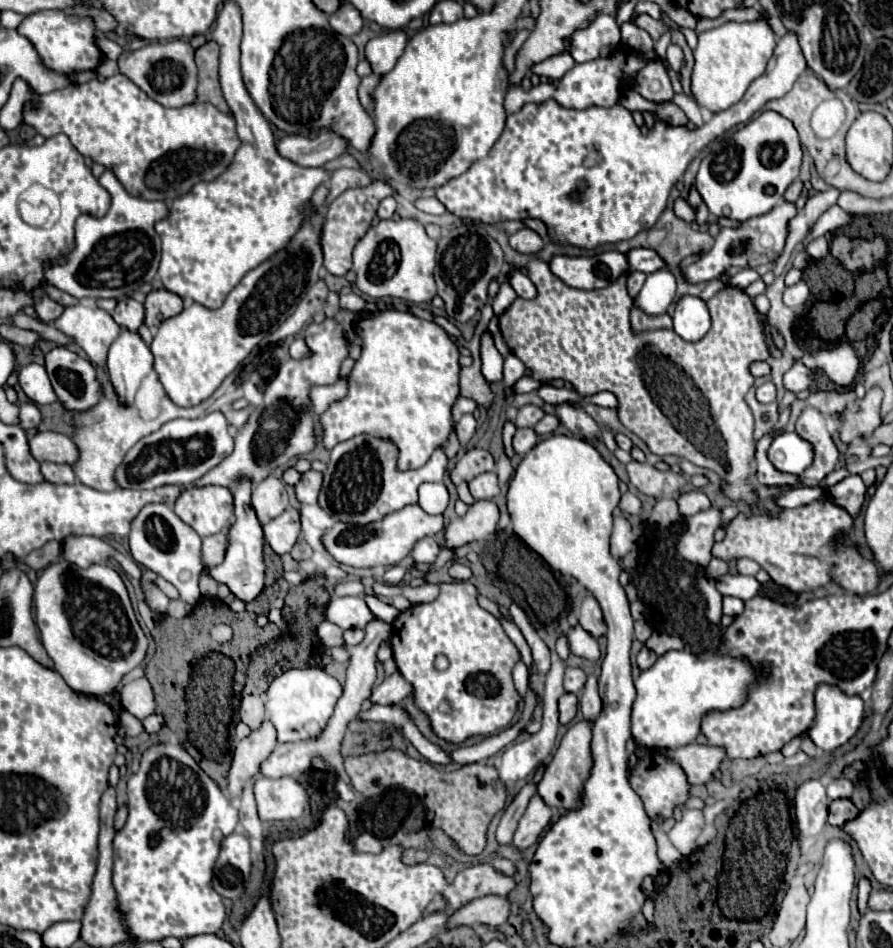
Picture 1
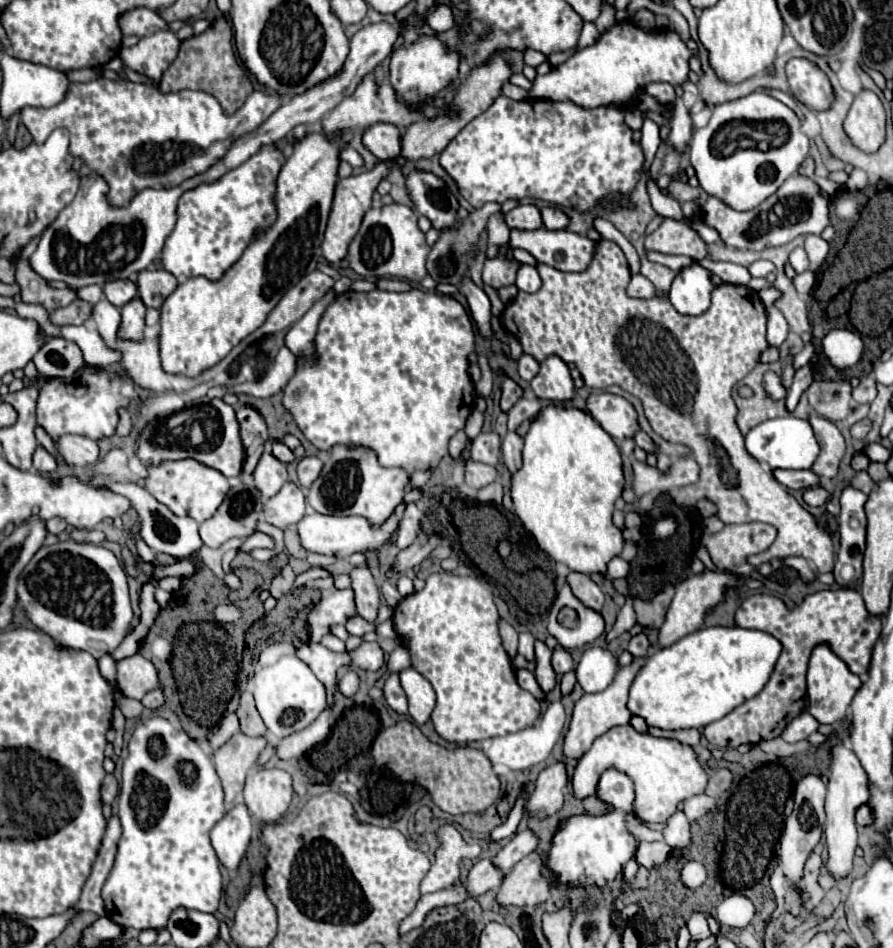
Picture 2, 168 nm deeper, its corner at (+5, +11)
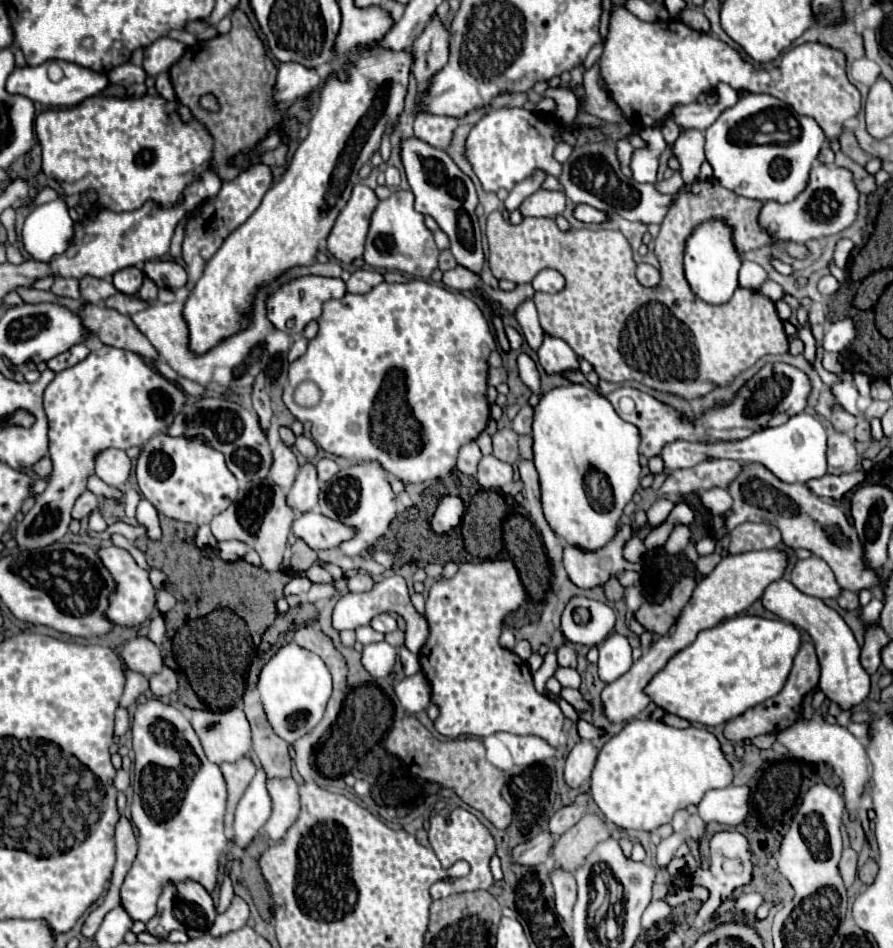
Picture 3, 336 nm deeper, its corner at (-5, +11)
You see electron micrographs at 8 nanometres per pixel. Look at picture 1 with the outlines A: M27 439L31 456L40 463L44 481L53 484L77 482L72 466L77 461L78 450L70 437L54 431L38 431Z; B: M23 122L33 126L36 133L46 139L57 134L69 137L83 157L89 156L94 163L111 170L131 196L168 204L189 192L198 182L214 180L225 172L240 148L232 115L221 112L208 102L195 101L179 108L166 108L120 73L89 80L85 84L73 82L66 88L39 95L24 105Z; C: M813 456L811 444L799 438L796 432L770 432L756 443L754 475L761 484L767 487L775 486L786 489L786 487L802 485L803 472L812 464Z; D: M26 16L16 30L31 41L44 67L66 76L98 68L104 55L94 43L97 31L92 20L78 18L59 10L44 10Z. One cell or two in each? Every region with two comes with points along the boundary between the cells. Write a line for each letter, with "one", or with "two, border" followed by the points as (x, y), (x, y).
A: two, border (40, 463), (47, 460), (67, 463), (71, 467)
B: one
C: two, border (777, 433), (767, 448), (769, 461), (780, 471), (801, 477)
D: one

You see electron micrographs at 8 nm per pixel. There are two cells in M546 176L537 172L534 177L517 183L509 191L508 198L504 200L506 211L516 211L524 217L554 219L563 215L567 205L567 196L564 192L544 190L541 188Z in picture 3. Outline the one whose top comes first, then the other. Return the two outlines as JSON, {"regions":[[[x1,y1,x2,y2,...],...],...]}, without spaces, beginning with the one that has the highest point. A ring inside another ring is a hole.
{"regions":[[[537,172,534,177,517,183,517,185,509,191,508,198,503,201,506,211,519,210,520,205,525,199,536,193,536,190,541,189,543,181,546,180,546,176,547,175,542,172]],[[536,190,536,193,530,195,520,205,519,213,524,217,554,219,558,215,563,215,564,208,567,205,567,196,564,192]]]}

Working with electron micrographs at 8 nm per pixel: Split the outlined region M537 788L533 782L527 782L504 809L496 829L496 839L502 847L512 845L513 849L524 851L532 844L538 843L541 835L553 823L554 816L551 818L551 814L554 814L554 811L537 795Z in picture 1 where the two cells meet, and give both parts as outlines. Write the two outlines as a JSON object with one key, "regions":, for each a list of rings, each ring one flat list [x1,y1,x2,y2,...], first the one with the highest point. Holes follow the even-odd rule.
{"regions":[[[527,782,504,809,504,814,496,829,496,839,502,847,512,845,518,822,529,805,531,797,537,794,537,788,538,786,535,786,533,782]],[[539,795,532,796,515,830,513,849,524,851,532,844,538,843,541,835,553,823,554,816,551,818,551,814,554,814,554,811,543,803]]]}

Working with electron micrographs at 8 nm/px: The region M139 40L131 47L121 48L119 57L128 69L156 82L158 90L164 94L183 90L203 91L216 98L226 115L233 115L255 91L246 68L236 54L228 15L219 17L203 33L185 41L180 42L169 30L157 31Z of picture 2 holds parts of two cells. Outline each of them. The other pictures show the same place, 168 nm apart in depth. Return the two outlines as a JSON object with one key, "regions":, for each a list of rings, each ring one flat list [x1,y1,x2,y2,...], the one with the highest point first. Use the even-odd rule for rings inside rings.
{"regions":[[[228,15,219,17,203,33,181,41,177,57,164,71,157,82,157,88,164,94,177,93,183,90,203,91,215,97,226,115,233,115,244,105,254,87,236,54,233,27]],[[169,30,157,31,139,40,131,47,121,48,119,57,128,69,157,83,177,57,181,42]]]}

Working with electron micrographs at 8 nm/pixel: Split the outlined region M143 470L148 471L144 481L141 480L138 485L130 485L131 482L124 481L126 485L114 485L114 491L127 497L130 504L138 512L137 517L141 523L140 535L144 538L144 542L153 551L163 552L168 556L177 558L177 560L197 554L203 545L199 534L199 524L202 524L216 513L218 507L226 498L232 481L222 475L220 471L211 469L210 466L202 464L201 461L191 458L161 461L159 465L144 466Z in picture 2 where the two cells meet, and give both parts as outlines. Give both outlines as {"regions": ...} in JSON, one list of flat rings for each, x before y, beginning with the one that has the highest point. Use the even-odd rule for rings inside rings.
{"regions":[[[191,458,161,461,159,465,144,466,143,470,148,471,144,481,141,480,147,493,166,505,174,515,192,517,198,524,216,513,232,484,220,471]],[[124,481,126,485,114,485,116,493,122,493,122,496,130,500,130,504,138,512,138,518,141,523,140,535,144,538,144,542,153,551,163,552,177,560,187,558,192,554,197,554,203,545,202,538,199,534,199,524,192,517,178,516,171,513,170,509,163,503,154,499,150,493,146,492,146,488,142,483,138,485,130,485,131,482]]]}

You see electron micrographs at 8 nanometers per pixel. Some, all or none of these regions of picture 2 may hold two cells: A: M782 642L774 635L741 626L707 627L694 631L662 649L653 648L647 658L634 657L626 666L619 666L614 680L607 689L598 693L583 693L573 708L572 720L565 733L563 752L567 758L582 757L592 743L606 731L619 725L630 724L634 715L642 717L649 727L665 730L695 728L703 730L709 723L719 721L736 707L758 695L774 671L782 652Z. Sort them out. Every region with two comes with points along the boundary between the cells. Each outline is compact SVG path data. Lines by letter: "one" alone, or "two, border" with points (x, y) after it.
A: two, border (645, 658), (628, 689), (626, 705), (632, 714)

